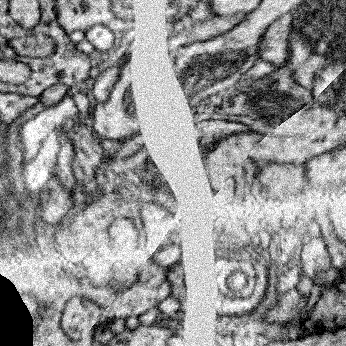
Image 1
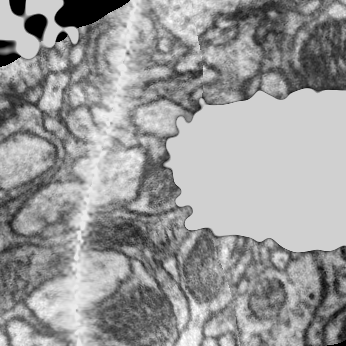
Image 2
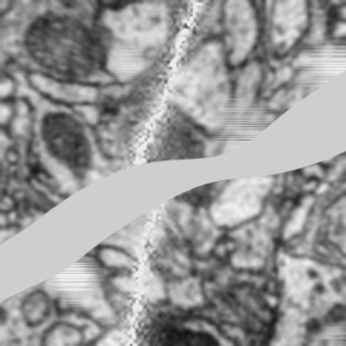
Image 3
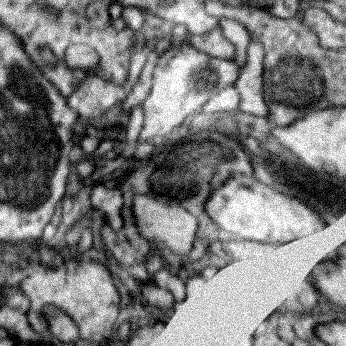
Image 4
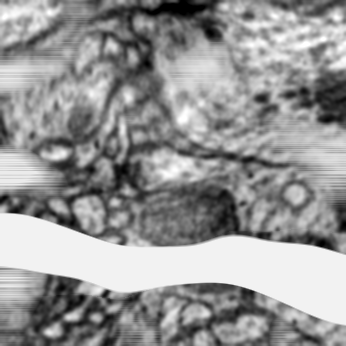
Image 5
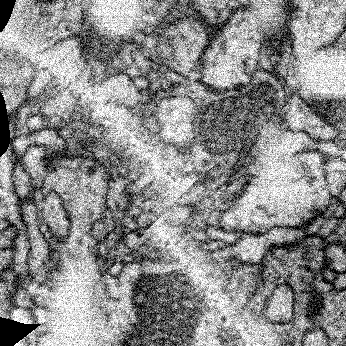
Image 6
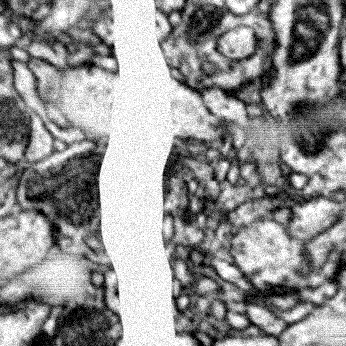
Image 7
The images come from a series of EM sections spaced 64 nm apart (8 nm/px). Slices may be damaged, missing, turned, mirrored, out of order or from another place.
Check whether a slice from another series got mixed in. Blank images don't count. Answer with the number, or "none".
5

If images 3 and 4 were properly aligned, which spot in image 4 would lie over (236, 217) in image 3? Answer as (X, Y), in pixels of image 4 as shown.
(133, 214)

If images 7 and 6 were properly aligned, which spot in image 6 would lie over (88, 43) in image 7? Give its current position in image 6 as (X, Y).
(338, 224)

